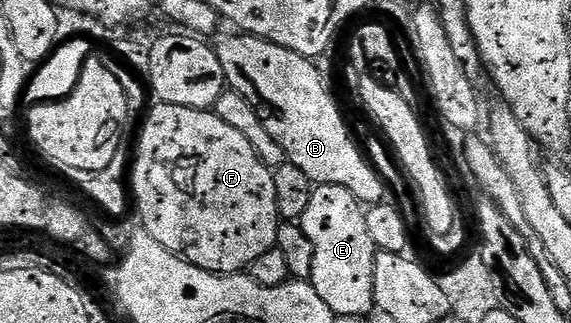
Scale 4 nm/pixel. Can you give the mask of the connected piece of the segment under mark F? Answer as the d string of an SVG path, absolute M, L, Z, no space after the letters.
M168 102L155 104L155 107L148 112L147 119L143 122L143 131L139 134L139 151L135 154L135 162L133 158L129 186L133 191L134 205L135 202L139 205L139 214L143 217L142 229L149 236L153 236L153 240L157 240L157 244L169 248L169 252L182 256L186 262L193 263L197 268L207 270L211 274L230 276L246 271L253 264L253 260L257 260L264 252L276 249L275 241L279 235L281 219L277 208L277 188L272 167L263 163L257 156L253 144L249 144L249 140L245 140L245 136L241 136L241 132L229 128L229 124L225 124L225 120L221 120L211 110L194 110Z

